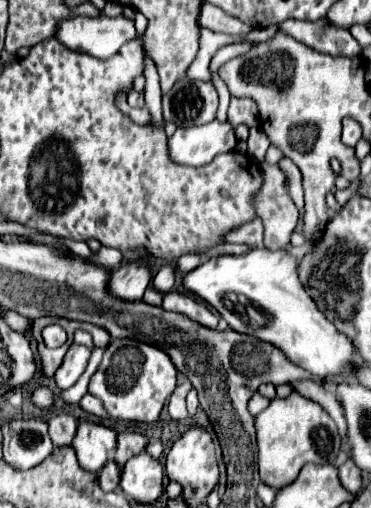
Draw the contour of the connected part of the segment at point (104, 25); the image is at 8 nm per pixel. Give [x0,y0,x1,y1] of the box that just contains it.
[56,16,137,58]

